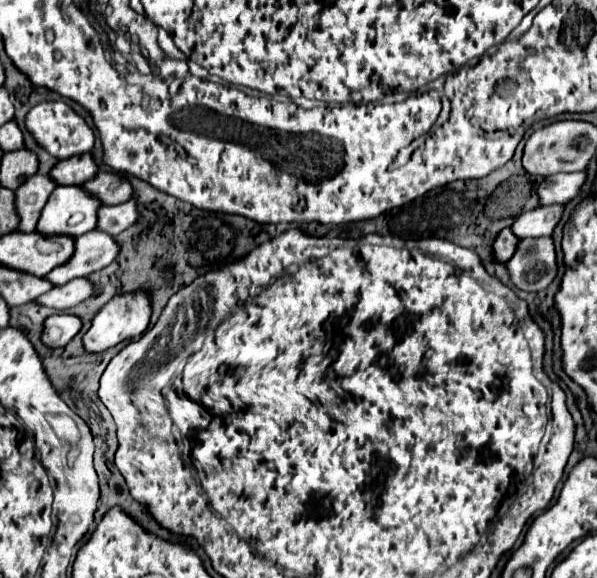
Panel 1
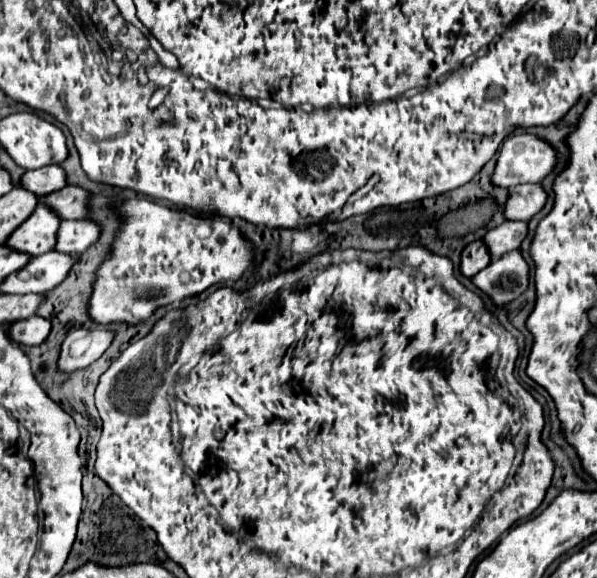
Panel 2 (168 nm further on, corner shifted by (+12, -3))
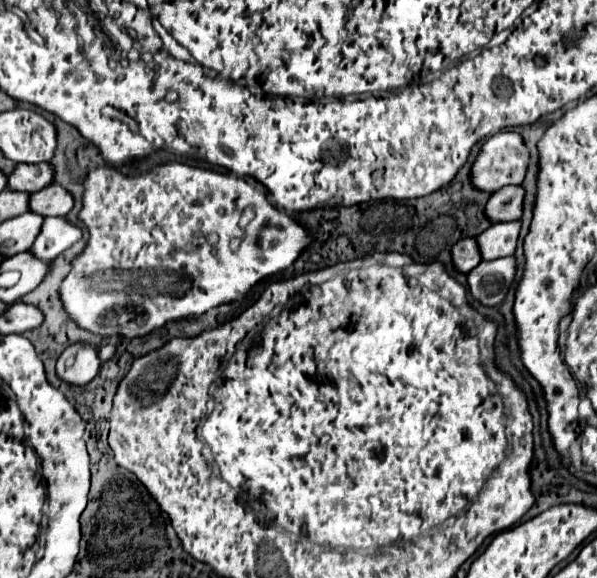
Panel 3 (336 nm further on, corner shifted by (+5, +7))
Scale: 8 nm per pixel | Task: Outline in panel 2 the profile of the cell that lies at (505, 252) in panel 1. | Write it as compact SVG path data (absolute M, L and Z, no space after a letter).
M474 241L474 243L470 243L470 245L462 251L460 271L462 271L466 277L474 277L478 271L482 271L484 267L488 267L488 263L490 263L488 249L484 247L482 241Z

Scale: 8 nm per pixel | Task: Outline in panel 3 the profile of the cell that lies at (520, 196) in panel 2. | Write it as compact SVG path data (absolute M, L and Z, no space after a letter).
M503 187L495 191L487 205L485 205L487 219L491 223L503 223L503 221L517 221L523 213L523 189L521 187Z

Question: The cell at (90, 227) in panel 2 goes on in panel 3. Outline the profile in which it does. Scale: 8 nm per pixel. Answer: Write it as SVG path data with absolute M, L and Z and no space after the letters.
M47 217L43 221L39 237L35 239L35 245L31 245L29 251L35 253L35 257L39 257L41 261L51 261L79 239L81 239L79 227L67 223L63 217Z

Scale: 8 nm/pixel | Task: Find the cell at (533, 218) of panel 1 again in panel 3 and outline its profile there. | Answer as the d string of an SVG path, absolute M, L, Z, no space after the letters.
M519 221L511 223L495 223L483 233L475 237L481 259L483 261L493 261L499 257L509 257L515 253L517 247L517 237L519 237Z

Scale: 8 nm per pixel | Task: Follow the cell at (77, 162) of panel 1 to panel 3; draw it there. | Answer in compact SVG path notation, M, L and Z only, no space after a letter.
M19 163L15 171L9 175L7 187L11 191L27 191L35 193L49 185L53 181L53 167L49 163L39 163L39 165L29 165L29 163Z

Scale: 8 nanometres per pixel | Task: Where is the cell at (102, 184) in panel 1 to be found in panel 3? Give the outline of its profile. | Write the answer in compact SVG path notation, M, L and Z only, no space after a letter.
M51 183L39 193L31 195L29 207L41 217L65 217L73 207L73 197L59 183Z

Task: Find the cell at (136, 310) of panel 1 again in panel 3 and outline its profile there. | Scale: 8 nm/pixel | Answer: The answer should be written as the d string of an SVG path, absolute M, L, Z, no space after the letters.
M71 345L61 353L57 365L59 365L57 377L61 381L83 387L89 381L93 381L93 377L99 373L101 361L97 357L95 347L83 349L83 345Z

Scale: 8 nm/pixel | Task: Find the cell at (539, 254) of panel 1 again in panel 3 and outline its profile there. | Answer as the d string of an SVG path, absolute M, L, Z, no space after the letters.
M503 257L495 261L481 261L475 269L467 273L467 283L471 297L485 307L499 305L515 277L515 259Z

